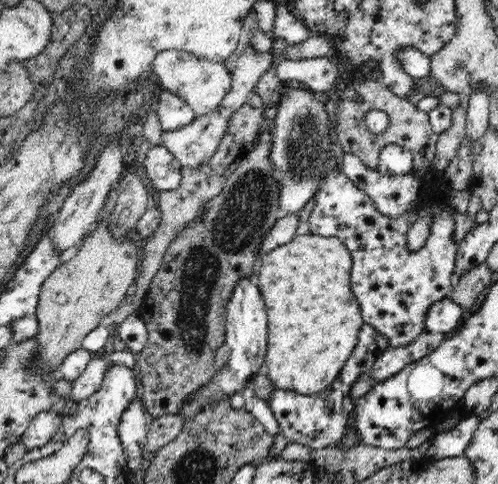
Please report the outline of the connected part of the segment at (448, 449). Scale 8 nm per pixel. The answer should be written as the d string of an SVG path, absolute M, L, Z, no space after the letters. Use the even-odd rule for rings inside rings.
M474 414L462 419L454 428L435 430L433 446L427 455L433 455L435 460L464 455L472 435L480 428L480 422L481 416Z

